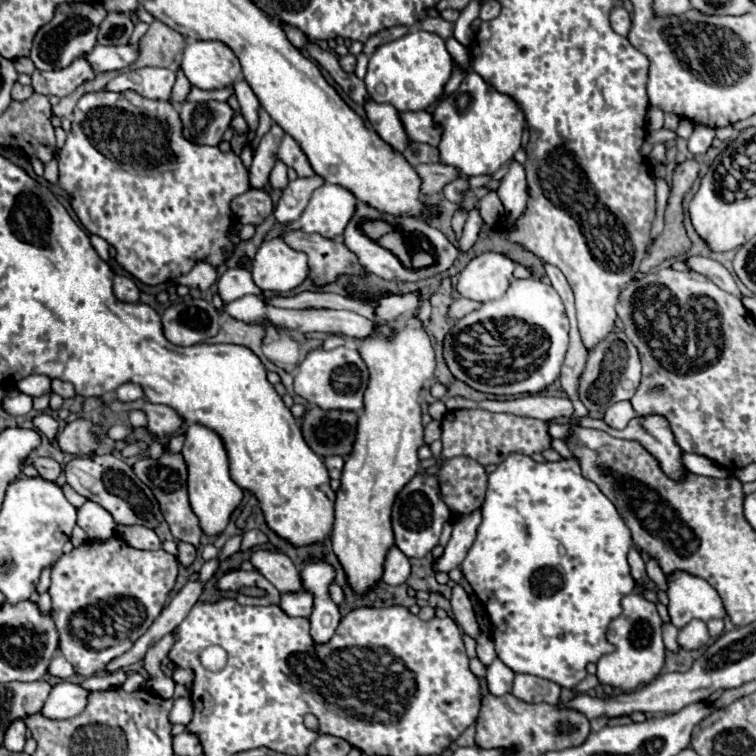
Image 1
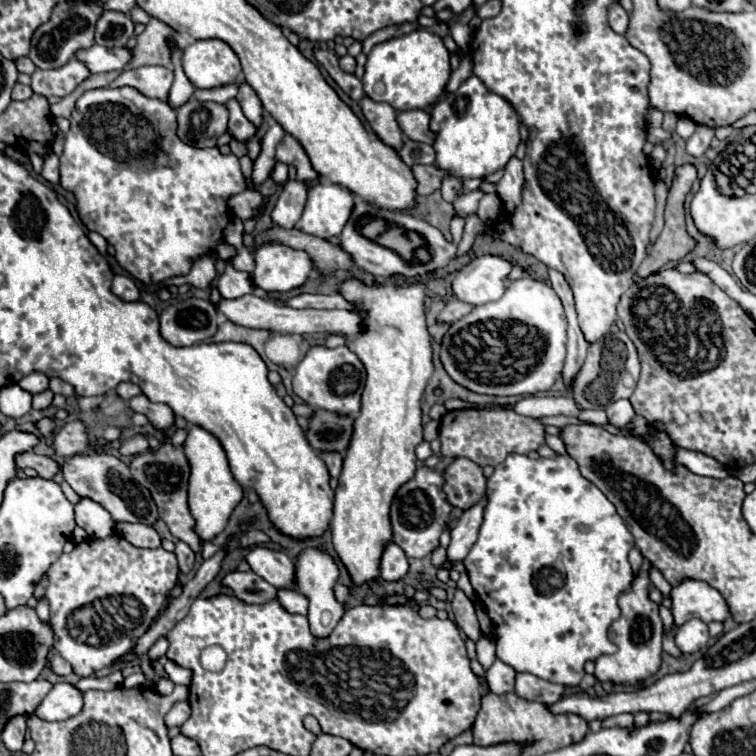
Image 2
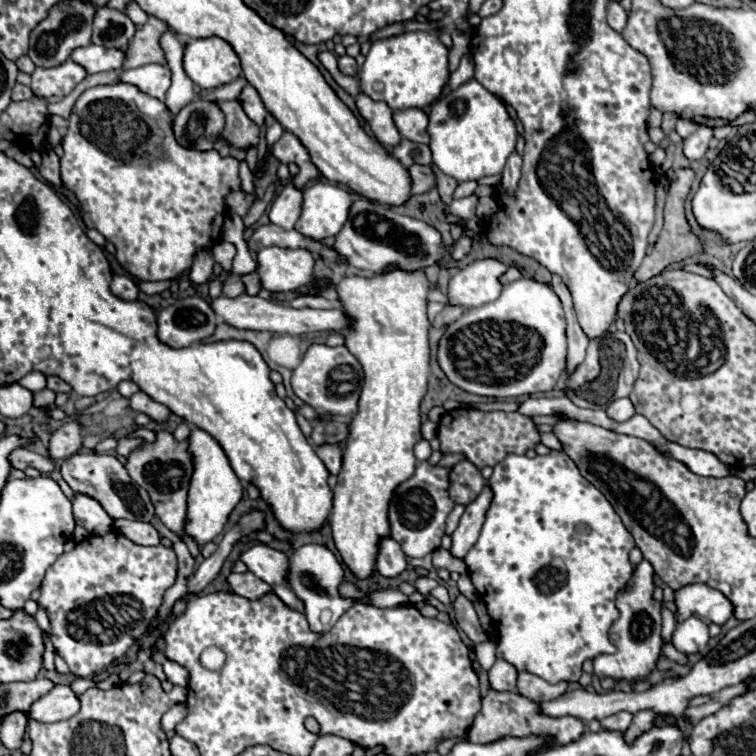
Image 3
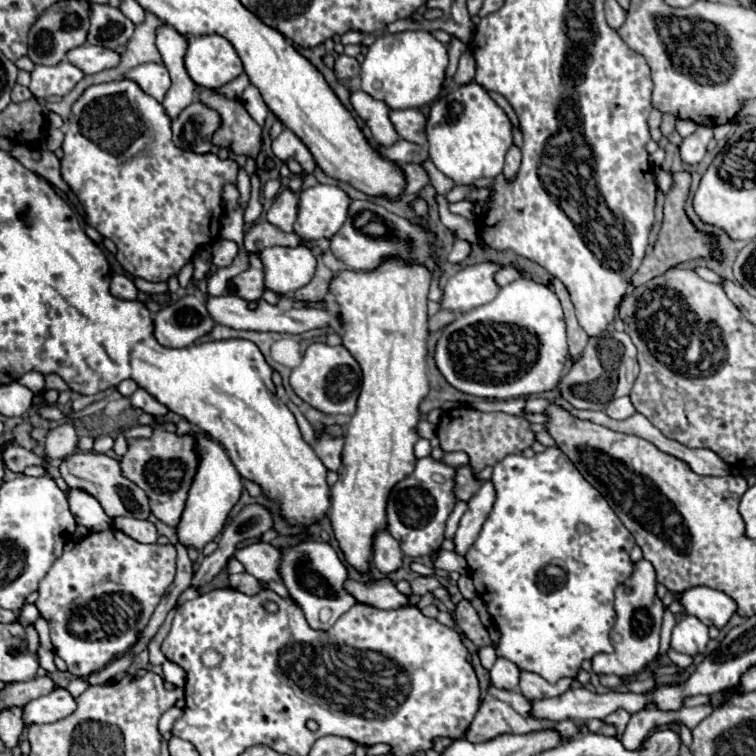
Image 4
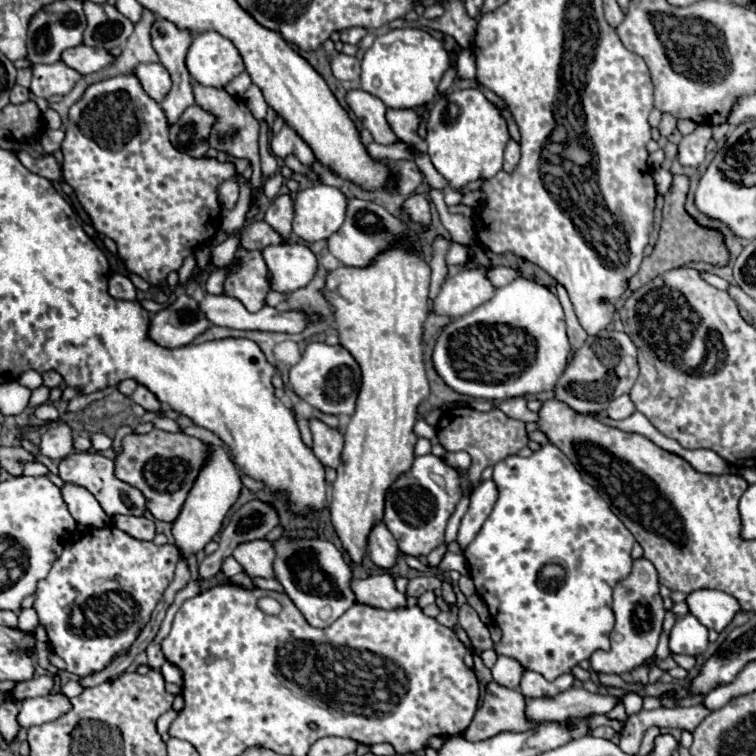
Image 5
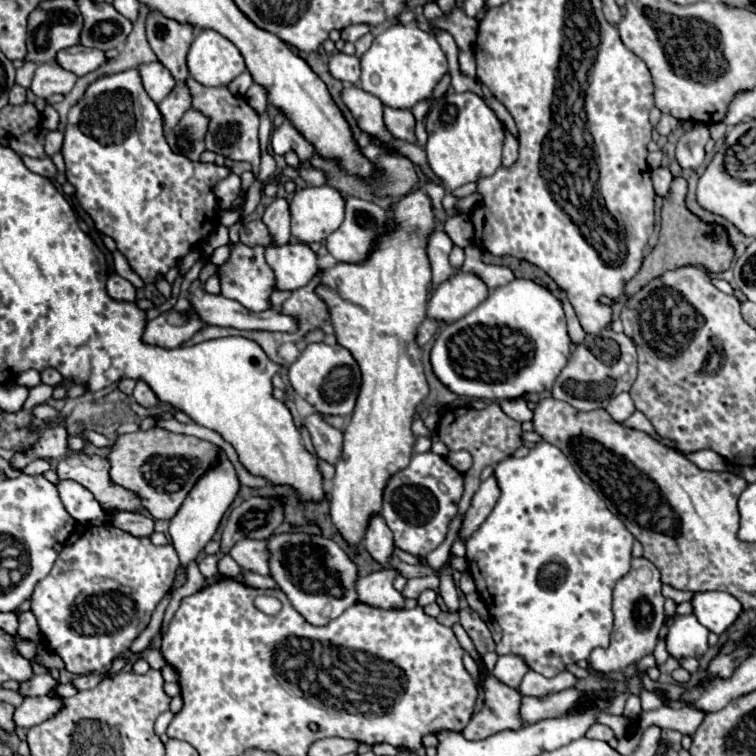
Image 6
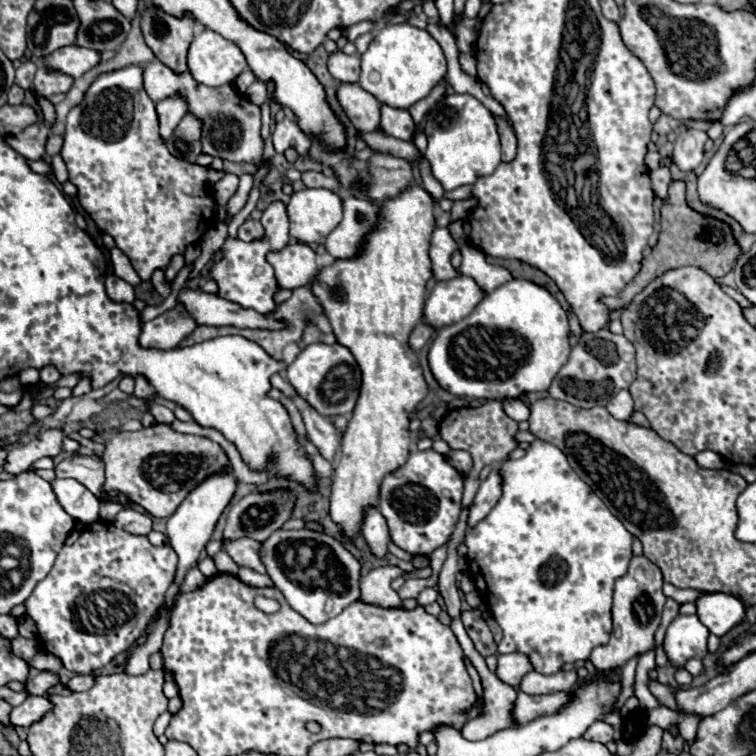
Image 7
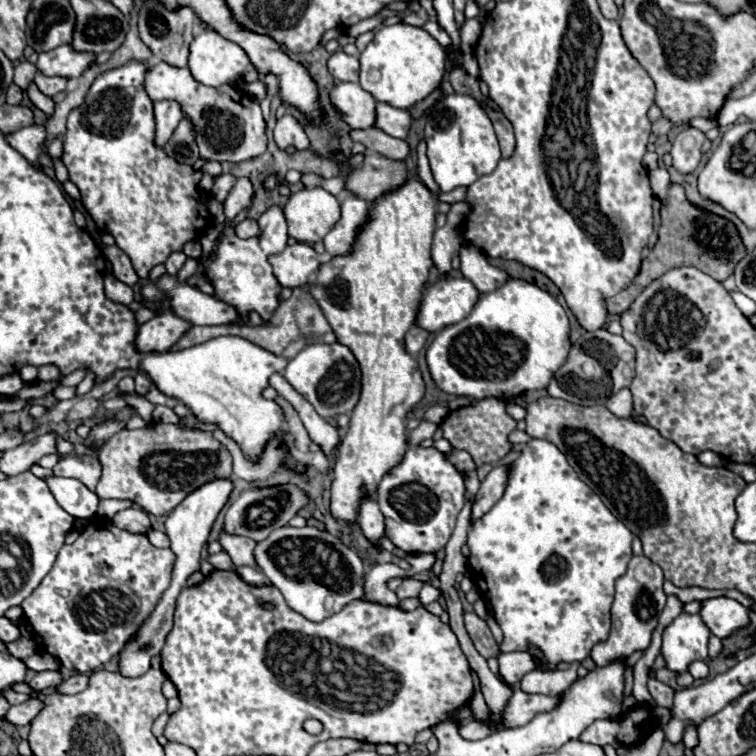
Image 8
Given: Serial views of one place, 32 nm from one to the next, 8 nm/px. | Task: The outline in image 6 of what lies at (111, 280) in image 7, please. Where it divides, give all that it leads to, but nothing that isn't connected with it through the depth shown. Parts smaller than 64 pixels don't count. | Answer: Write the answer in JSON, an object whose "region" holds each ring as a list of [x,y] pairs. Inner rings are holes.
{"region":[[[110,274],[108,276],[106,290],[108,290],[110,298],[120,300],[120,302],[134,302],[136,300],[136,288],[128,280],[118,276],[118,274]]]}

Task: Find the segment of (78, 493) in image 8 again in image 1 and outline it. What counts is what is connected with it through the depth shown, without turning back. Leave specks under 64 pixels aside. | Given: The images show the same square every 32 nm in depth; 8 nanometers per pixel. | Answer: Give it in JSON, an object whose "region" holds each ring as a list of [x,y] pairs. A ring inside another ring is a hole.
{"region":[[[86,500],[80,508],[76,508],[76,512],[78,512],[76,522],[88,534],[90,540],[108,540],[116,536],[116,522],[96,502]]]}

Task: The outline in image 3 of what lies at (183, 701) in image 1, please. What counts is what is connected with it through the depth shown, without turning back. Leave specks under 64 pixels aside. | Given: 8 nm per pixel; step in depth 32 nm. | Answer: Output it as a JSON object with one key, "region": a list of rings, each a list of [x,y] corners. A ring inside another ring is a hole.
{"region":[[[174,704],[164,716],[162,716],[162,730],[166,732],[166,736],[170,738],[172,734],[174,734],[174,726],[180,722],[180,720],[184,720],[184,716],[186,716],[186,704]]]}

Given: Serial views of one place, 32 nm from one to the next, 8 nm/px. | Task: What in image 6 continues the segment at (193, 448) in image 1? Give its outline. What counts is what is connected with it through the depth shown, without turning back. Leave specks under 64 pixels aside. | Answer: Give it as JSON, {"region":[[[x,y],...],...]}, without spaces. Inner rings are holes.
{"region":[[[222,456],[222,462],[212,468],[212,472],[206,472],[196,486],[190,490],[190,494],[186,496],[186,500],[182,502],[180,510],[176,512],[176,516],[168,522],[168,534],[172,538],[172,546],[176,548],[178,556],[180,556],[180,566],[188,568],[188,564],[192,560],[198,558],[198,554],[204,550],[204,546],[212,540],[220,518],[224,516],[224,512],[228,510],[228,506],[232,504],[232,500],[236,498],[236,492],[240,488],[240,482],[236,480],[236,472],[232,472],[232,464],[228,462],[226,456]]]}

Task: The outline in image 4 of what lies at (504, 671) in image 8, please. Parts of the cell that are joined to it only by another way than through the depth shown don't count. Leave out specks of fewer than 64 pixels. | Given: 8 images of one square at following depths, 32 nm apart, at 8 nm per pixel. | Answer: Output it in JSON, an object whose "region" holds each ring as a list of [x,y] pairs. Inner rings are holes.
{"region":[[[498,658],[490,670],[490,678],[492,678],[492,684],[496,688],[514,690],[514,688],[518,688],[520,668],[514,662],[510,662],[508,658]]]}

